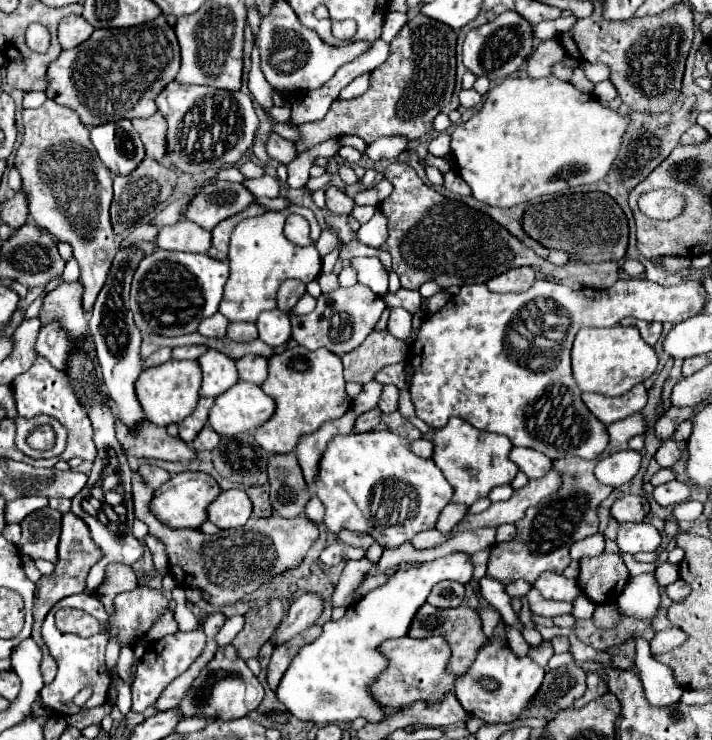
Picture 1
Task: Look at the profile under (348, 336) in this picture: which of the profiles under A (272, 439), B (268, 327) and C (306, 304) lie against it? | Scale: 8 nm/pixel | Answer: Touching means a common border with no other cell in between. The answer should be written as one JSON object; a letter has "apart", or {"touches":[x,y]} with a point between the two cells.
{"A":{"touches":[317,349]},"B":{"touches":[290,327]},"C":{"touches":[306,313]}}

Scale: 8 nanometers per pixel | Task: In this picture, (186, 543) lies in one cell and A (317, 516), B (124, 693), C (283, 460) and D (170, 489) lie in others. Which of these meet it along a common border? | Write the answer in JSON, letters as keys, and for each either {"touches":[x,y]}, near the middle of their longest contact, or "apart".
{"A":{"touches":[313,521]},"B":"apart","C":{"touches":[288,518]},"D":{"touches":[162,521]}}

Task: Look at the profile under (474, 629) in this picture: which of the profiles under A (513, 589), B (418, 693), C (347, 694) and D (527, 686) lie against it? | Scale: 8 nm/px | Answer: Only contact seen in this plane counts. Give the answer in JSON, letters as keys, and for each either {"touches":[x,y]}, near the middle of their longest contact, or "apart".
{"A":"apart","B":{"touches":[446,644]},"C":{"touches":[414,617]},"D":{"touches":[474,659]}}

